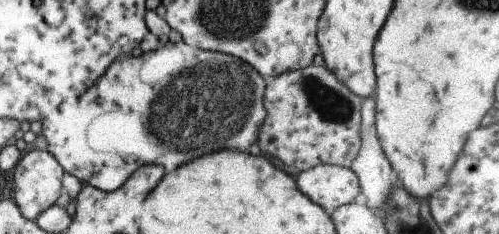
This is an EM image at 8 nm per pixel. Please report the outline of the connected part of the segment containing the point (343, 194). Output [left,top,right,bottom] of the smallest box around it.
[296,164,360,215]

